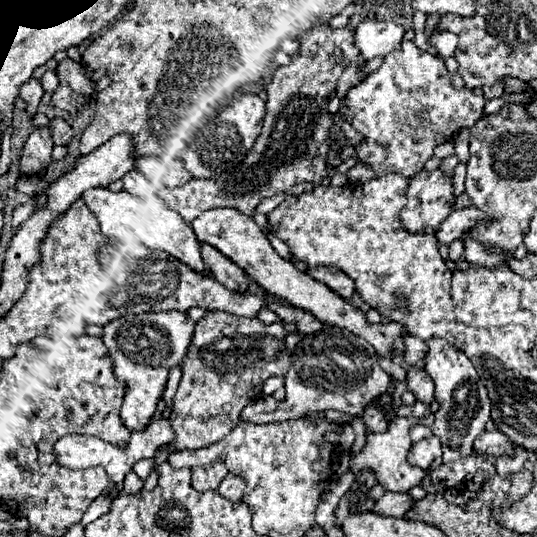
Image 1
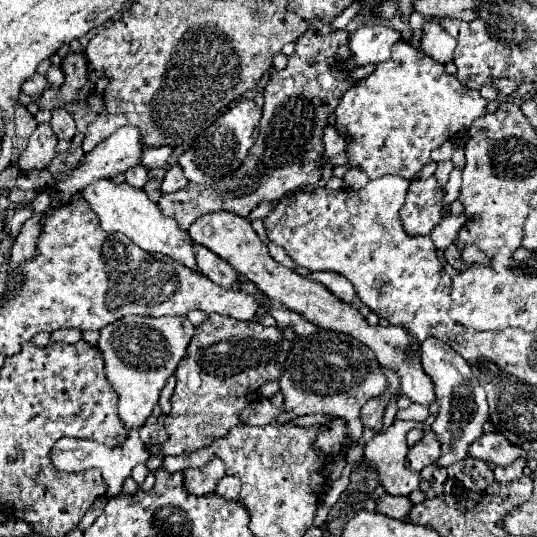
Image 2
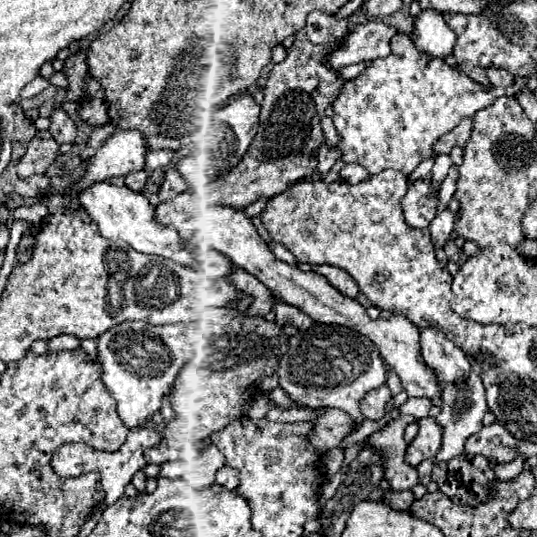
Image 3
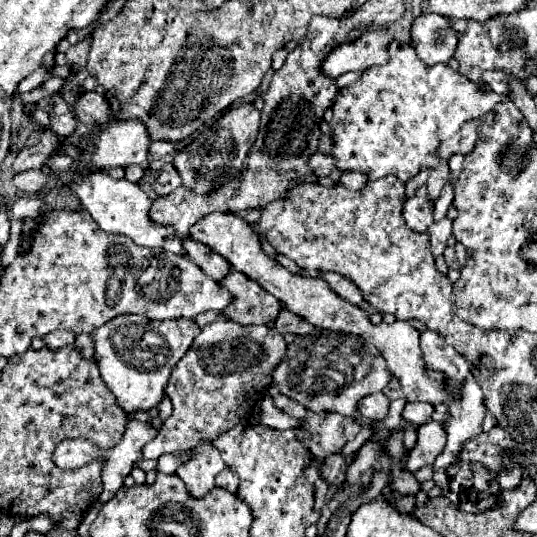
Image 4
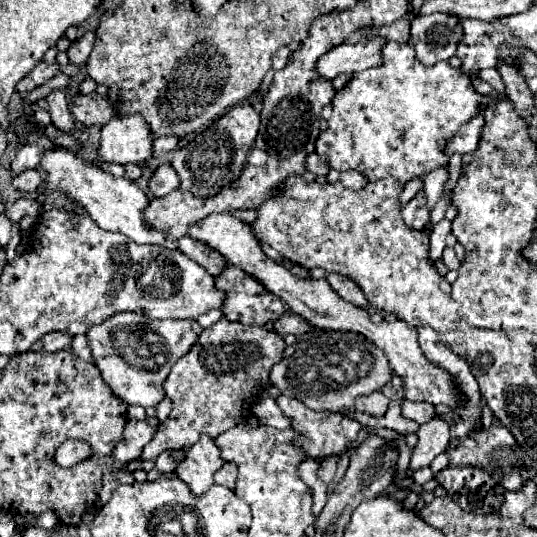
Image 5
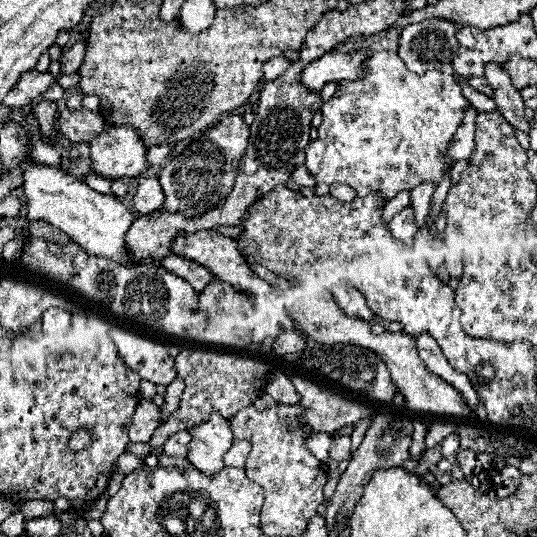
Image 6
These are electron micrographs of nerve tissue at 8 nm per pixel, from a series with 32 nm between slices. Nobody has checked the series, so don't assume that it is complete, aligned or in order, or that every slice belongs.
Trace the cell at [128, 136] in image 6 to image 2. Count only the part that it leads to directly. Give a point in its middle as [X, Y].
[124, 149]

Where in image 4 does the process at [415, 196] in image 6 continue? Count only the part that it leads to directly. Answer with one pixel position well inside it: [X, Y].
[439, 178]

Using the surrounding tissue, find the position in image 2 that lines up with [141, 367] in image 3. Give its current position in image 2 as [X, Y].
[141, 361]

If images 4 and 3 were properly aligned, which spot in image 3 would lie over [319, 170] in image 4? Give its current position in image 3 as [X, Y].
[319, 164]

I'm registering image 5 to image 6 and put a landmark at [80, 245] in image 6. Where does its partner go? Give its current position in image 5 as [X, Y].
[95, 219]

